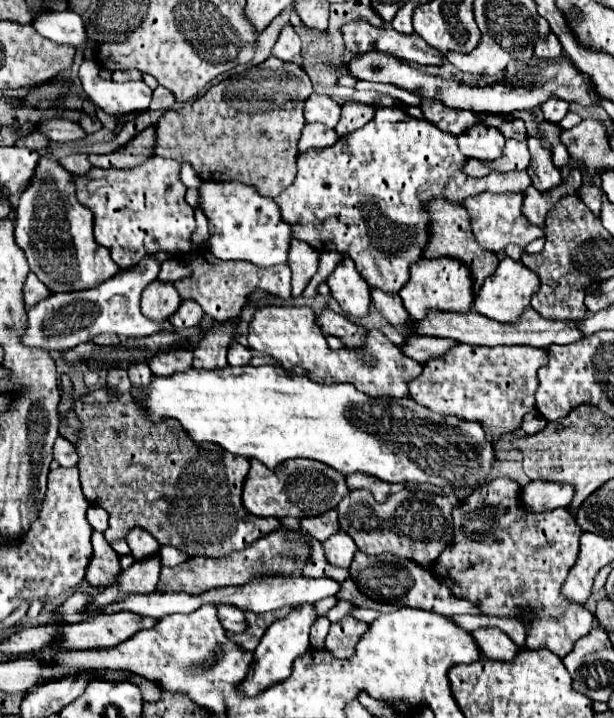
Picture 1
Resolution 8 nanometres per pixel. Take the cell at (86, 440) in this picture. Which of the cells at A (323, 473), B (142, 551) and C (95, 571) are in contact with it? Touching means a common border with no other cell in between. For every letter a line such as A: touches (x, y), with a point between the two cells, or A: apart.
A: touches (248, 510)
B: touches (147, 531)
C: touches (105, 537)

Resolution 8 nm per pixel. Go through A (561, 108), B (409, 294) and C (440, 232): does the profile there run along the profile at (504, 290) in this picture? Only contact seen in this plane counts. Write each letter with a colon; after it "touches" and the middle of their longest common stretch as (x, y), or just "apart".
A: apart
B: touches (473, 300)
C: touches (488, 275)

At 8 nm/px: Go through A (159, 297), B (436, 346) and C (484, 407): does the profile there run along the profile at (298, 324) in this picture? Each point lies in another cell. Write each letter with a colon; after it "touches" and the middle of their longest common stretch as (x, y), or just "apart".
A: apart
B: touches (408, 356)
C: touches (412, 379)

